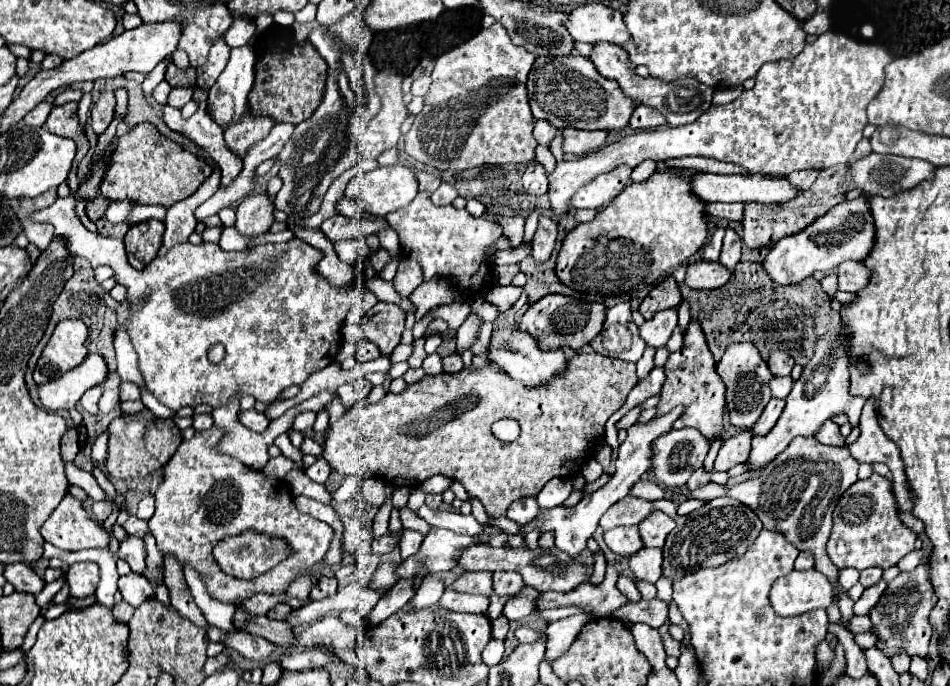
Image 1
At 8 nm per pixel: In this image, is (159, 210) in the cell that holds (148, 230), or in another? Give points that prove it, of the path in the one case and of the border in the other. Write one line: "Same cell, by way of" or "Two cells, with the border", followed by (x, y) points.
Two cells, with the border (130, 226), (137, 223), (142, 223), (143, 221), (148, 221), (149, 219), (158, 219), (159, 221), (165, 222)

